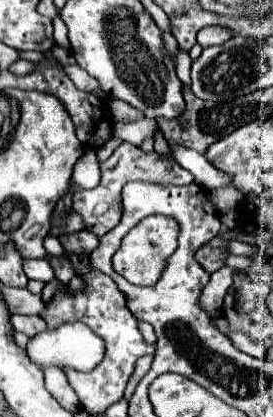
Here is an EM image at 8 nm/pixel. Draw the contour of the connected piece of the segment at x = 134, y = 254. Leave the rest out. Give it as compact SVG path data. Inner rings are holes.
M152 216L140 222L130 234L122 240L120 250L114 256L114 266L120 276L138 286L152 286L164 272L166 260L174 254L178 246L178 224L168 216Z

